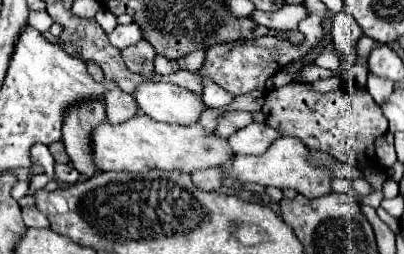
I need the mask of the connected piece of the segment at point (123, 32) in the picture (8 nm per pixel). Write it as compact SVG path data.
M128 24L128 26L118 26L110 36L108 36L110 44L114 44L116 48L124 50L136 42L142 40L142 28L138 28L138 24Z

